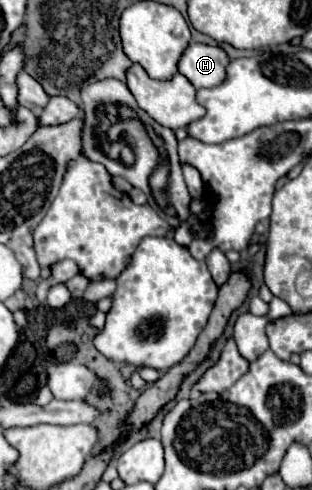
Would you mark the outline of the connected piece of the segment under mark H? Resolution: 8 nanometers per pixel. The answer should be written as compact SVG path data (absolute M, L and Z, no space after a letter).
M189 43L183 59L179 61L179 73L185 75L197 89L217 87L227 79L229 55L219 45Z

